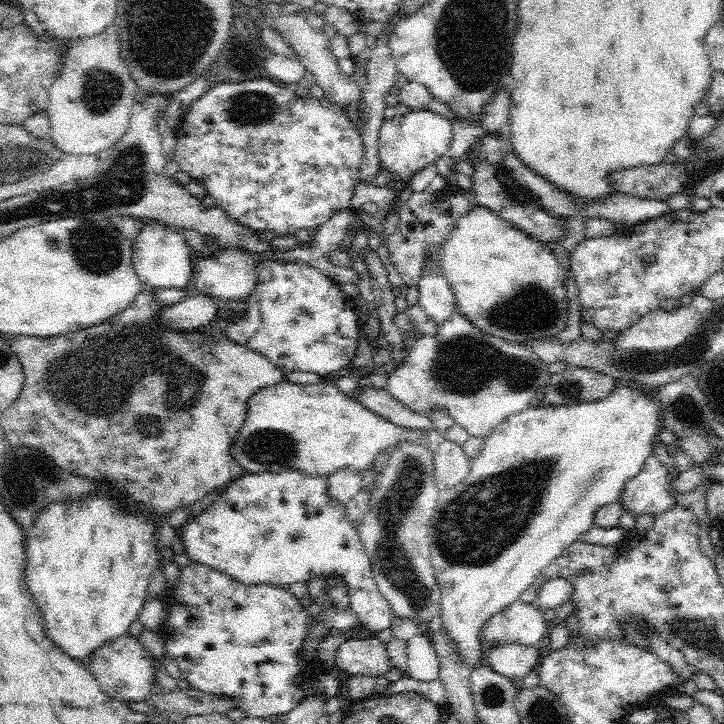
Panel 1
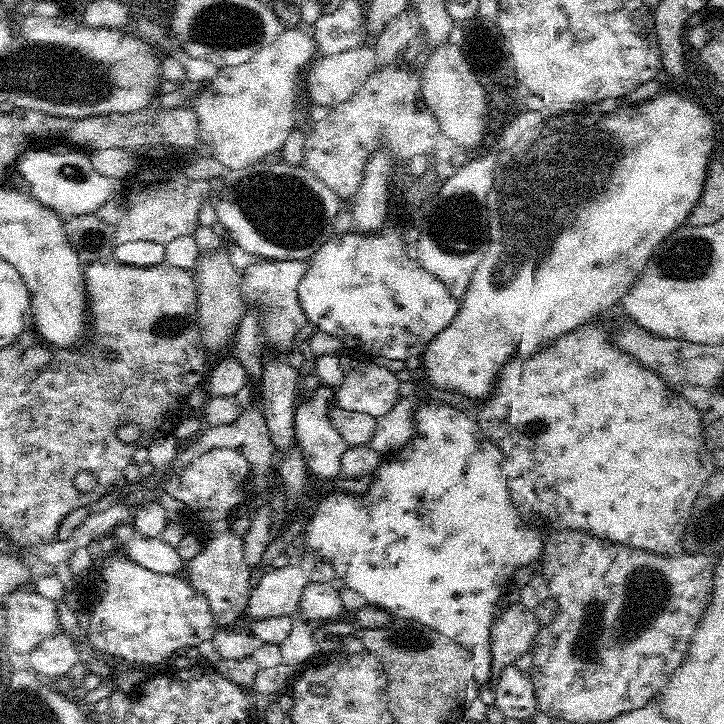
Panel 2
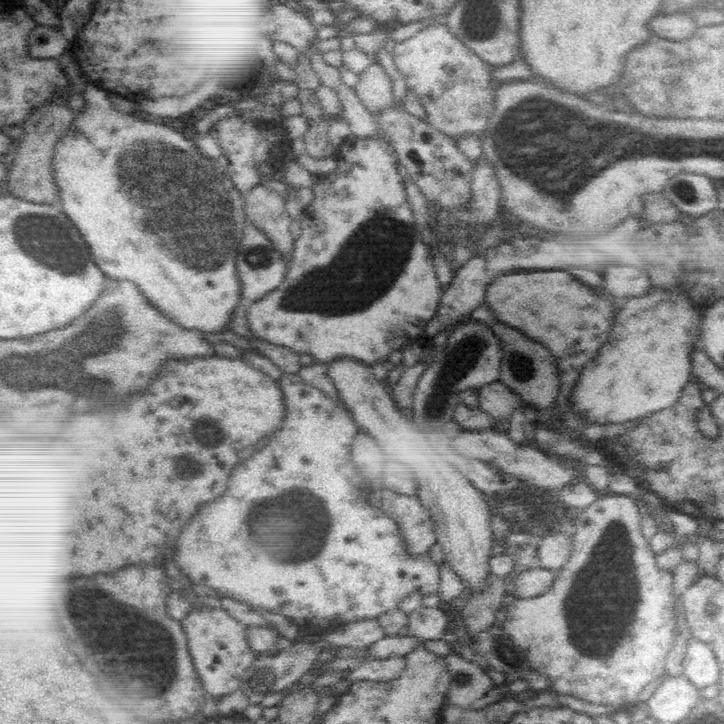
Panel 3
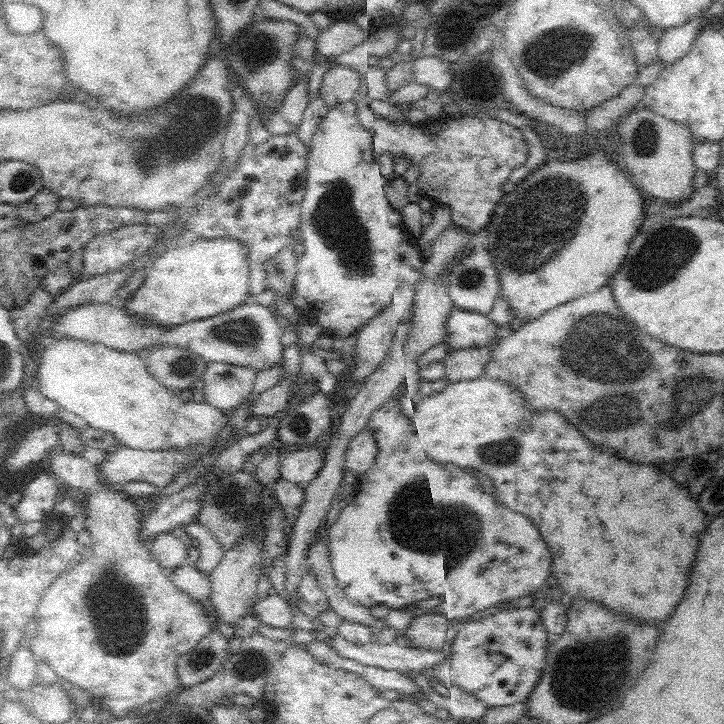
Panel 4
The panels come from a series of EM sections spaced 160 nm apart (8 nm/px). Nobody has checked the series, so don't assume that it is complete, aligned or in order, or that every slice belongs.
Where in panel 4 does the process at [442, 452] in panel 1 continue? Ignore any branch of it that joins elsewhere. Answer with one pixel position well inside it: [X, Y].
[300, 466]

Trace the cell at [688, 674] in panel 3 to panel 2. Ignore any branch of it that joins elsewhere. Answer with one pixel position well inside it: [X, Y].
[29, 617]

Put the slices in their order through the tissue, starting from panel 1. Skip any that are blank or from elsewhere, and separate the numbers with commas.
1, 4, 3, 2

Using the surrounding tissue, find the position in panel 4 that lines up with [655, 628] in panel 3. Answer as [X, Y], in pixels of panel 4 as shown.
[67, 615]

